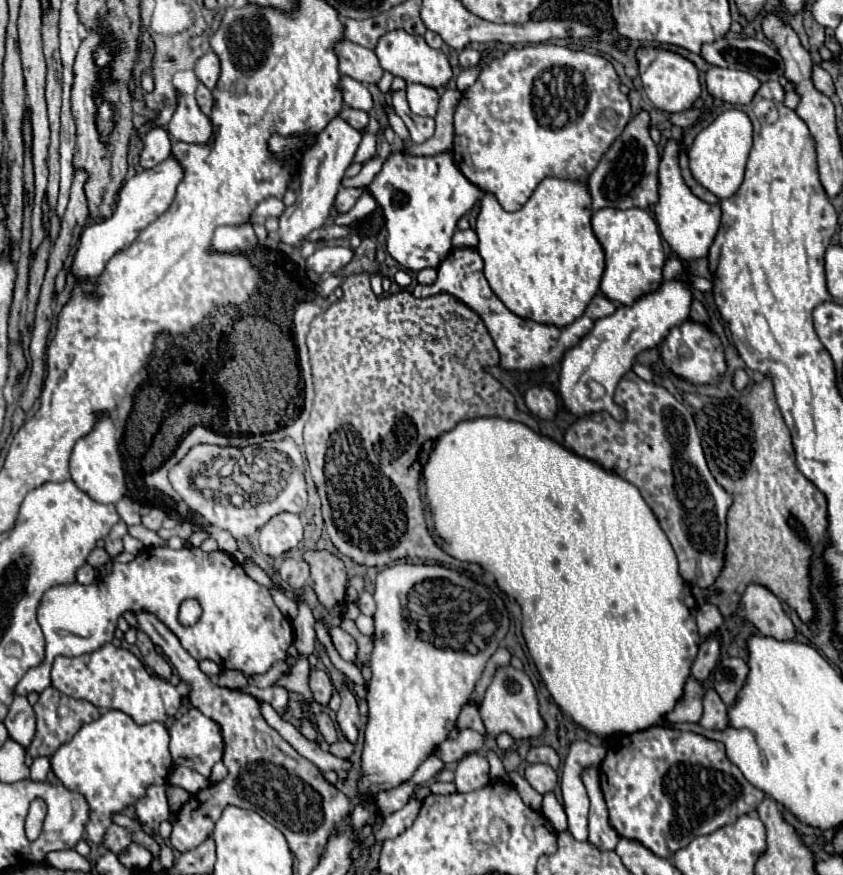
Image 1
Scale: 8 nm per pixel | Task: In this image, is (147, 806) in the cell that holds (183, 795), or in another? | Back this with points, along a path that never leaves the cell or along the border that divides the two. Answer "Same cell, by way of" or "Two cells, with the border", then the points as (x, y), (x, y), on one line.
Two cells, with the border (169, 784), (169, 802), (171, 803), (172, 808), (170, 821)

